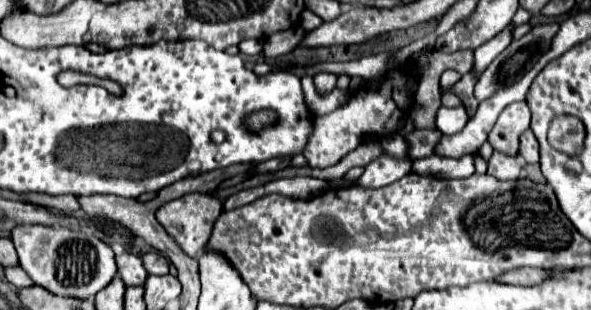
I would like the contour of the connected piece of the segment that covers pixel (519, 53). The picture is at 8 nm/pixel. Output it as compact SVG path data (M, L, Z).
M557 23L537 25L521 39L513 41L493 63L483 71L479 83L475 85L475 95L479 101L485 97L491 97L497 89L505 85L513 85L513 81L519 81L523 73L527 73L537 57L549 49L549 41L553 39L553 33L557 33Z

